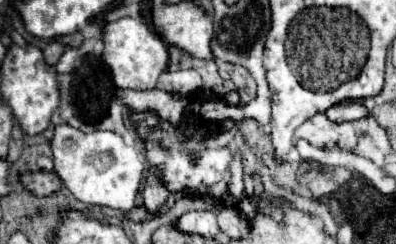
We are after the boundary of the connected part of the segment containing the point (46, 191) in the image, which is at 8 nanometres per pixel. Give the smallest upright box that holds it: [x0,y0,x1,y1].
[21,173,59,197]

